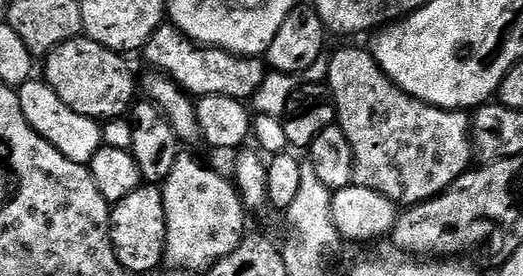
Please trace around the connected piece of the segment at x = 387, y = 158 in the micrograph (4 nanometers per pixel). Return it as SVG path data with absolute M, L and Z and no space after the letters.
M346 46L336 51L326 74L338 113L336 125L352 144L355 186L372 188L398 207L409 208L435 198L471 169L471 115L467 111L441 110L404 93L379 68L369 49Z

